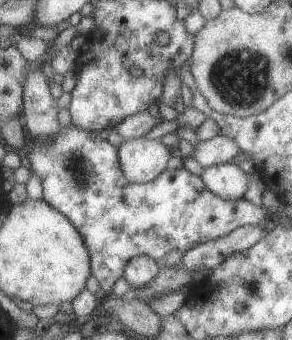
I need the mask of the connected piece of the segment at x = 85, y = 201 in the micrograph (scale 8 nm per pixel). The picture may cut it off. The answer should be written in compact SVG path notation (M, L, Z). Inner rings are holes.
M73 123L69 127L61 127L61 132L53 140L34 142L30 147L31 171L42 178L45 193L43 199L75 223L84 236L92 259L92 275L100 283L103 295L108 295L114 289L116 281L124 277L126 266L132 258L144 254L160 262L164 255L174 249L185 254L193 247L217 240L240 226L264 226L264 217L268 214L265 209L247 200L225 200L216 195L209 190L202 176L194 175L182 166L166 170L153 182L134 183L122 169L118 147L102 139L99 133L79 128Z

